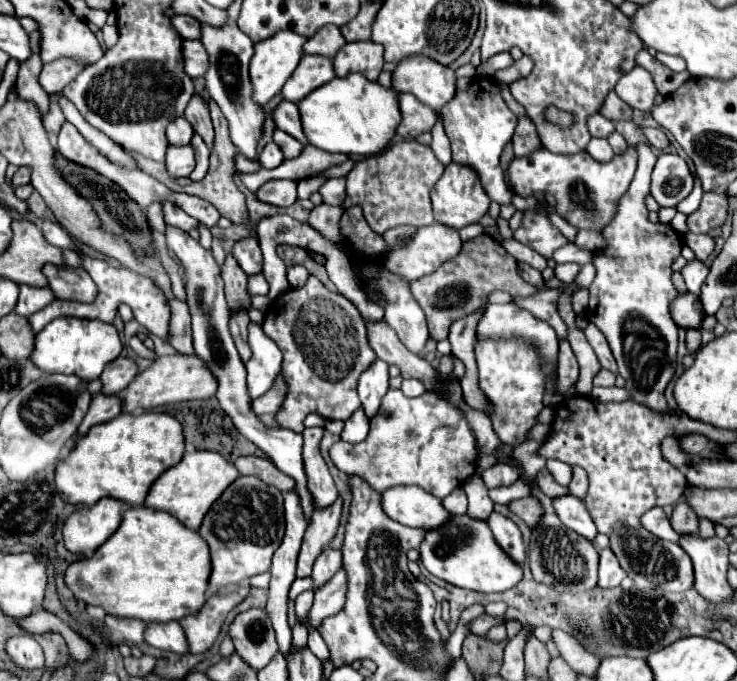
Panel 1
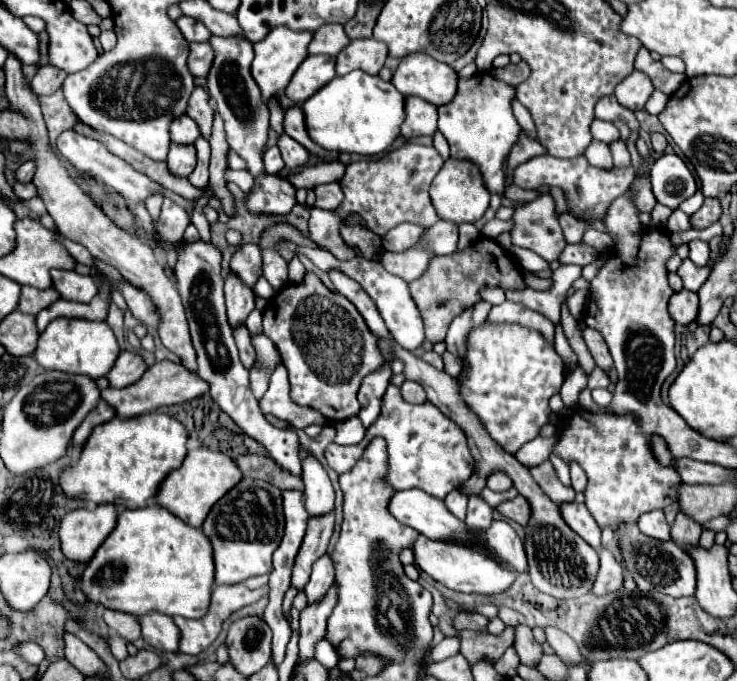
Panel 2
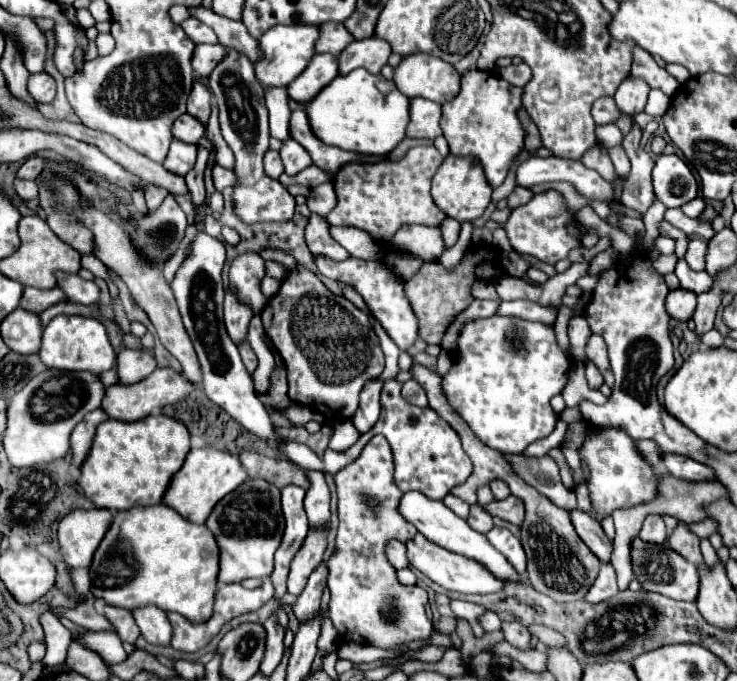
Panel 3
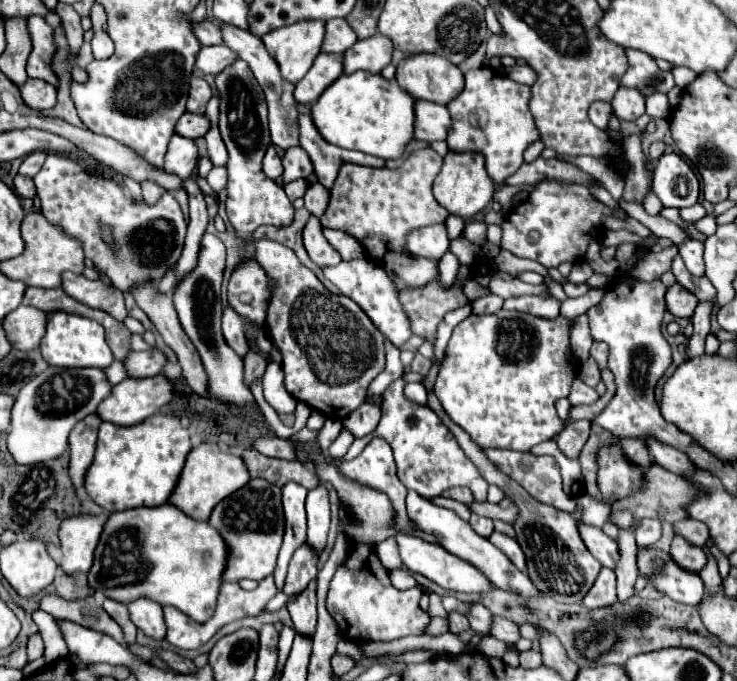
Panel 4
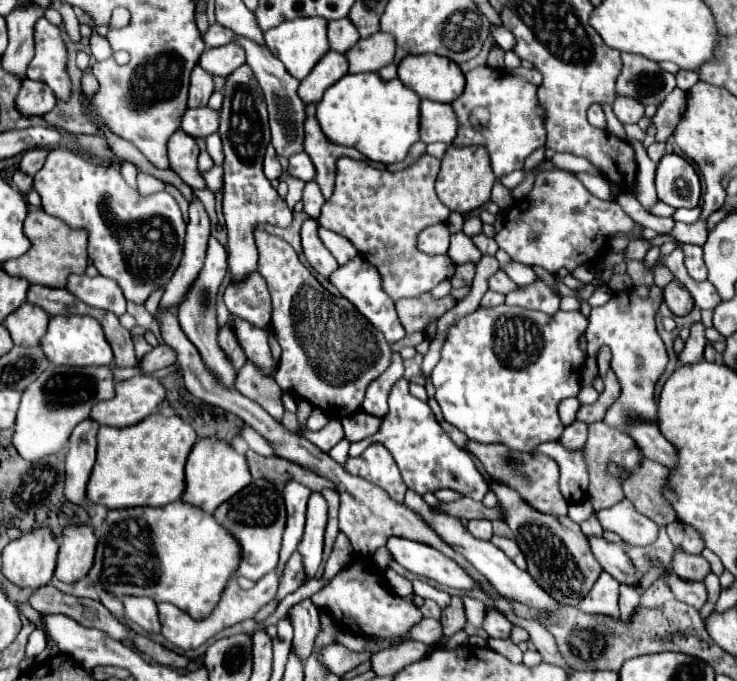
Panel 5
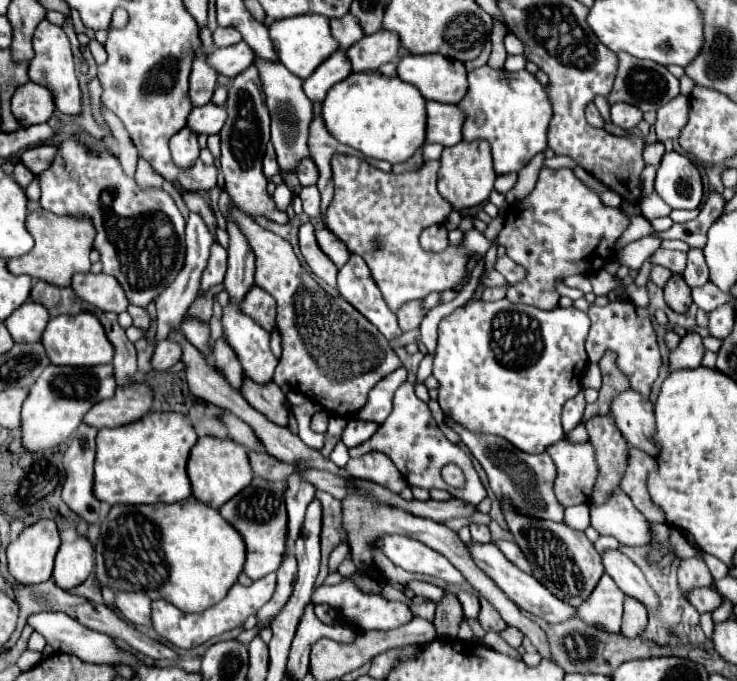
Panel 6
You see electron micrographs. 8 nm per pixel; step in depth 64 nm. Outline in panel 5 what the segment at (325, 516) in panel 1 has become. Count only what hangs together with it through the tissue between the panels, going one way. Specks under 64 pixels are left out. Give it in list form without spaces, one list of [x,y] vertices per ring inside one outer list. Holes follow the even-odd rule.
[[[294,552],[284,568],[284,576],[280,578],[280,588],[278,588],[278,594],[276,598],[282,600],[286,594],[298,590],[302,584],[306,582],[306,572],[304,572],[304,562],[302,562],[302,556],[300,552]]]

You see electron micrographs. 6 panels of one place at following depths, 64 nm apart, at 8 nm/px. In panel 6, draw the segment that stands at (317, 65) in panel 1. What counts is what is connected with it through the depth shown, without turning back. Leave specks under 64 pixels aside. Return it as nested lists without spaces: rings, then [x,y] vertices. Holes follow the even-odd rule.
[[[336,50],[332,56],[328,56],[328,60],[324,60],[324,64],[320,64],[320,68],[316,68],[316,72],[312,72],[312,76],[308,76],[308,80],[304,80],[304,94],[312,102],[322,102],[326,92],[350,72],[352,66],[348,64],[346,52]]]

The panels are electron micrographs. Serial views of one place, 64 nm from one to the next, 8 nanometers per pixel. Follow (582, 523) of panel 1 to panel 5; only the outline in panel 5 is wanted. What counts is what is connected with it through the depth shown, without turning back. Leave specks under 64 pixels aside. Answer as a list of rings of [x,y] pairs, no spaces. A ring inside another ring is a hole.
[[[594,534],[588,536],[588,542],[590,542],[594,558],[618,582],[632,582],[632,584],[638,582],[638,572],[630,564],[630,558],[626,556],[626,552],[624,552],[622,546],[614,544],[614,542],[608,542],[602,536],[594,536]]]

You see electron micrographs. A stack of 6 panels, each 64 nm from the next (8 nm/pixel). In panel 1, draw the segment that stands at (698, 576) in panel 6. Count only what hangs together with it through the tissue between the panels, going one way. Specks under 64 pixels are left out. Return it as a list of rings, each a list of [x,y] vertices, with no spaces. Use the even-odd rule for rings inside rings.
[[[680,502],[672,512],[672,528],[678,534],[696,534],[698,532],[698,516],[688,506],[688,502]]]

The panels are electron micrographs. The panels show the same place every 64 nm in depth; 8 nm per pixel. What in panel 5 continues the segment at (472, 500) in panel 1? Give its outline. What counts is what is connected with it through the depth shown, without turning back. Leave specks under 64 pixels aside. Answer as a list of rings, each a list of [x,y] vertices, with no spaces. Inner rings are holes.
[[[470,520],[468,530],[478,536],[480,540],[490,540],[492,538],[492,522],[490,520]]]

